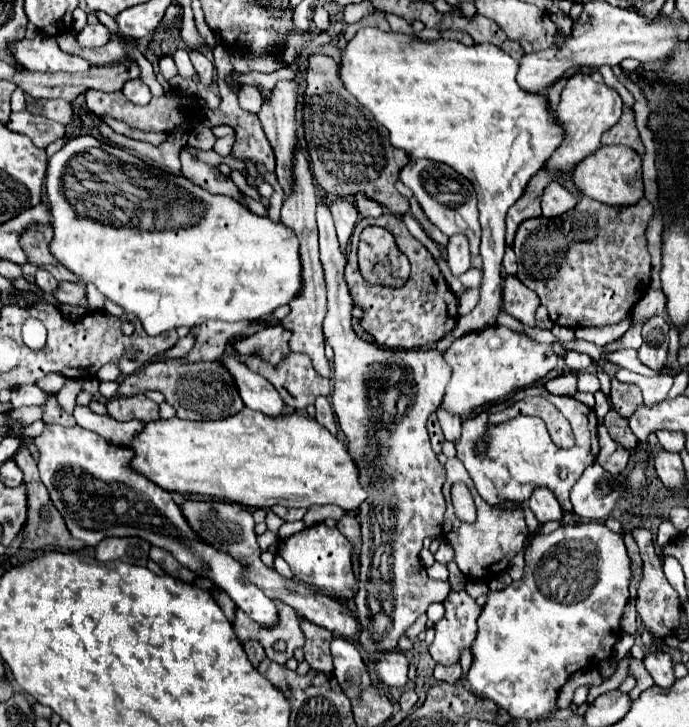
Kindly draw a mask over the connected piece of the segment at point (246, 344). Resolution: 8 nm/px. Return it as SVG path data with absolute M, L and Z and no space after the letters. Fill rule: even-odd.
M275 324L275 326L259 330L257 334L235 340L233 348L237 354L245 354L245 356L257 354L271 364L279 364L279 360L283 360L283 356L289 354L289 348L287 348L289 334L291 332L281 328L281 324Z

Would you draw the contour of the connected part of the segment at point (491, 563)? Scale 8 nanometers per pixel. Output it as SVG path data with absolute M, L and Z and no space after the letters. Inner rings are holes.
M449 458L445 462L446 481L443 485L442 491L446 498L446 512L444 514L443 522L443 538L455 548L455 562L459 566L459 570L471 578L471 580L491 580L495 574L507 570L509 562L513 560L513 556L523 548L523 540L529 535L527 528L524 510L522 507L513 506L511 508L503 507L501 503L497 506L489 506L477 492L475 486L471 484L471 478L465 476L465 468L457 458ZM455 482L465 482L475 506L477 506L477 520L473 524L461 522L451 506L450 492L452 484Z

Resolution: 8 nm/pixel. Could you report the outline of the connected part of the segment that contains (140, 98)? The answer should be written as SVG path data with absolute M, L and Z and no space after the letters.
M129 80L123 90L121 90L127 100L131 100L133 104L149 104L151 100L151 92L149 92L149 86L143 82L143 80Z

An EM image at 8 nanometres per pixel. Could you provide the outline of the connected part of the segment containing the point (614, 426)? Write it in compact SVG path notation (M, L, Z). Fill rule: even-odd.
M609 410L609 412L607 412L607 416L605 416L605 426L607 426L607 430L609 430L609 436L611 436L617 444L621 444L625 450L633 452L633 450L637 448L639 440L637 440L637 436L631 432L629 420L623 418L617 410Z

